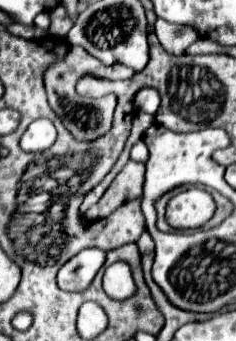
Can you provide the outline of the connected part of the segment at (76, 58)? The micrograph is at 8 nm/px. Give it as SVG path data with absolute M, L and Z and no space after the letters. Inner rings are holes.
M70 47L68 55L64 61L54 63L46 75L44 75L44 83L46 83L46 93L48 93L48 103L50 107L58 113L58 117L64 121L66 129L76 137L76 139L98 139L100 135L104 135L110 127L112 127L112 113L114 109L96 109L88 105L86 97L80 97L74 89L78 77L82 75L96 75L96 77L108 77L108 79L128 79L134 75L134 69L128 69L124 65L112 65L112 67L104 67L102 61L98 61L96 57L90 57L90 53L86 53L86 49L82 47Z

